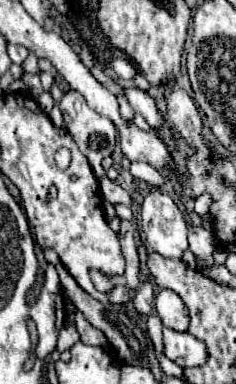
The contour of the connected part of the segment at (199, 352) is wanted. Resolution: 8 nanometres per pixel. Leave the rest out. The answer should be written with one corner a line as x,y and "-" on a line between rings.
164,328
162,334
164,334
164,356
174,364
188,368
206,362
206,346
202,346
202,342
198,342
192,334
178,332
172,328

